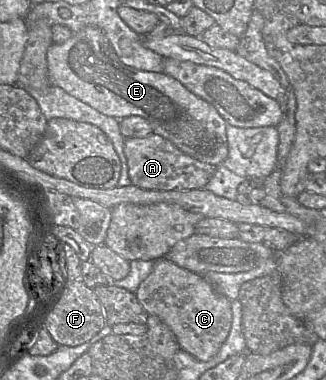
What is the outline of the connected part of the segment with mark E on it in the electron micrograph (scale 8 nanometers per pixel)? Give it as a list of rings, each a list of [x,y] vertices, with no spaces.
[[[88,27],[63,44],[53,43],[47,51],[47,67],[51,86],[63,89],[106,116],[143,117],[155,134],[168,139],[185,154],[215,167],[228,157],[227,123],[217,110],[165,73],[126,66],[98,27]]]

